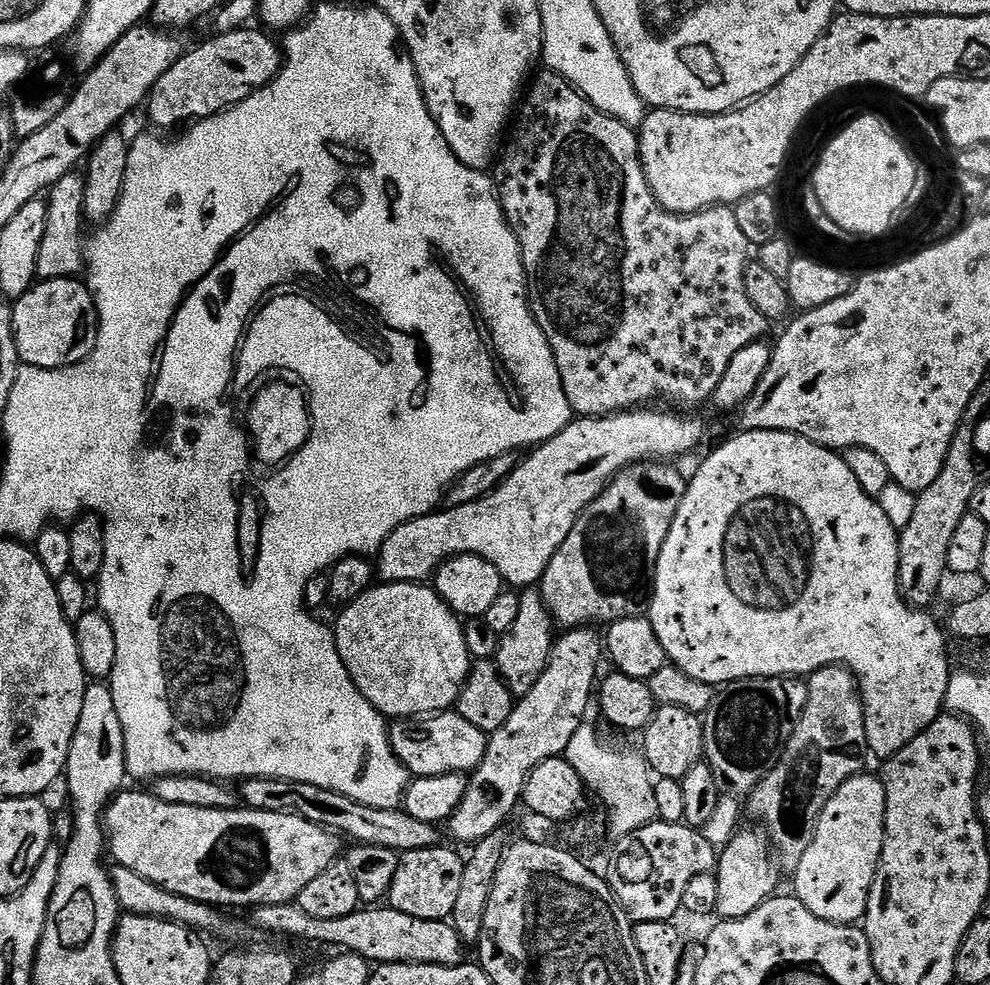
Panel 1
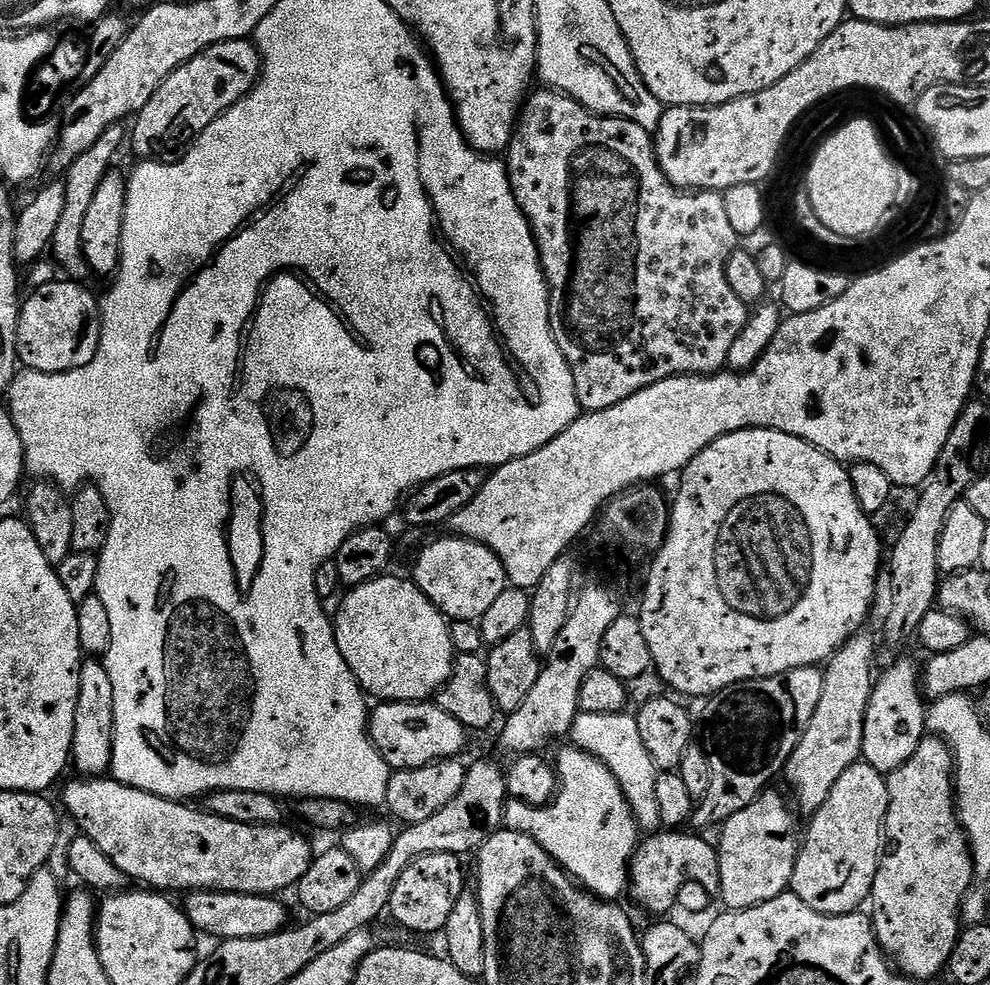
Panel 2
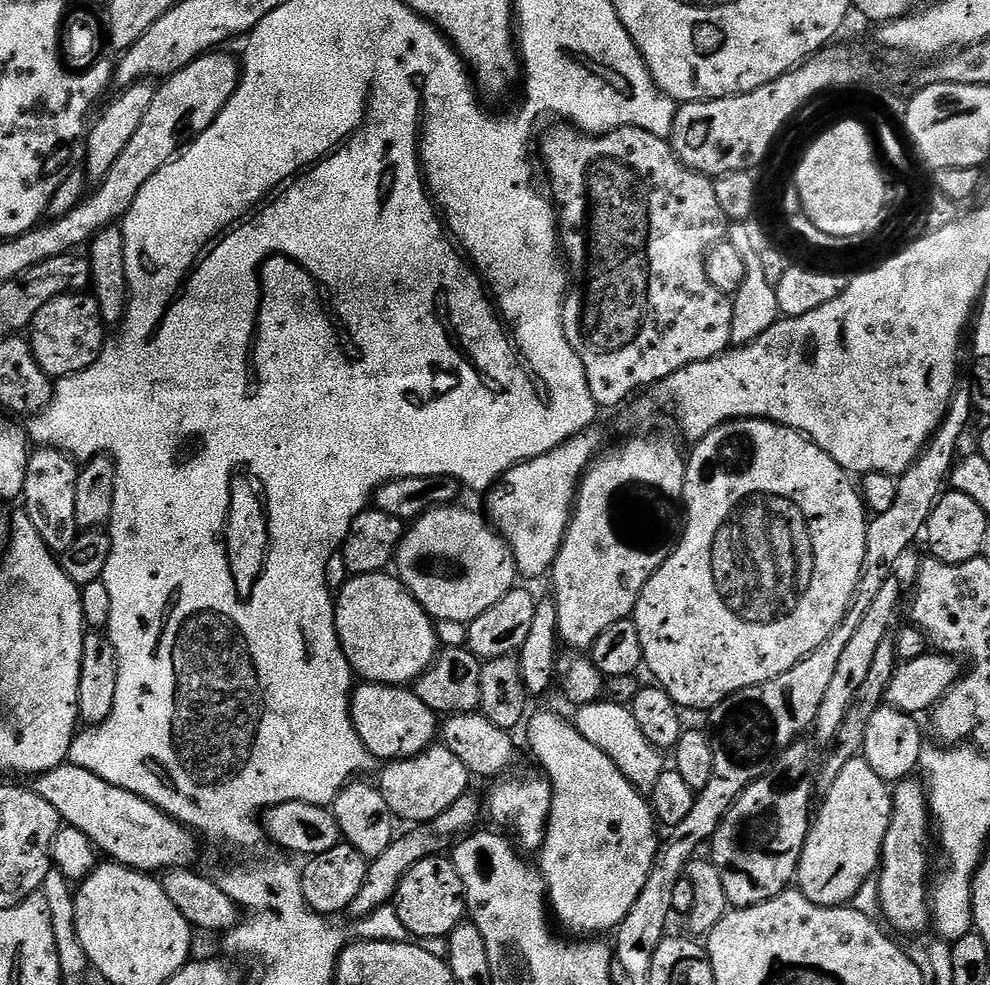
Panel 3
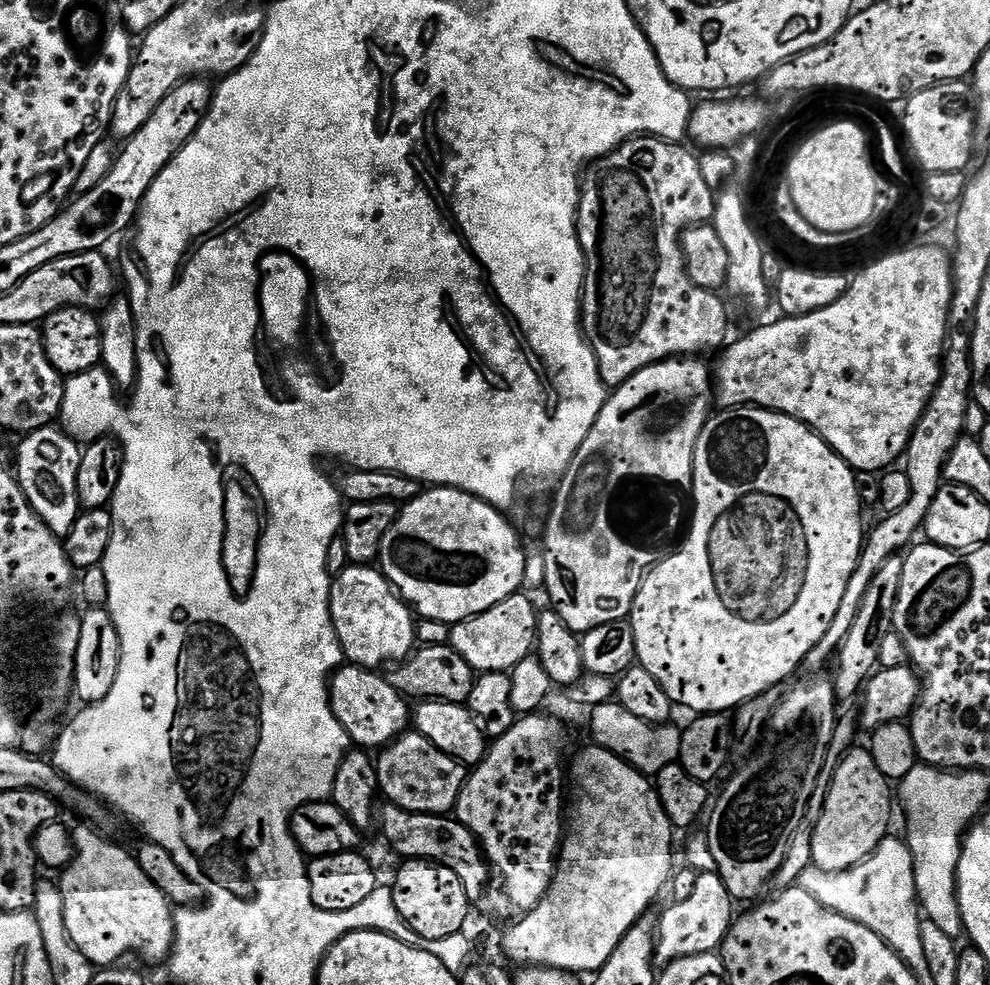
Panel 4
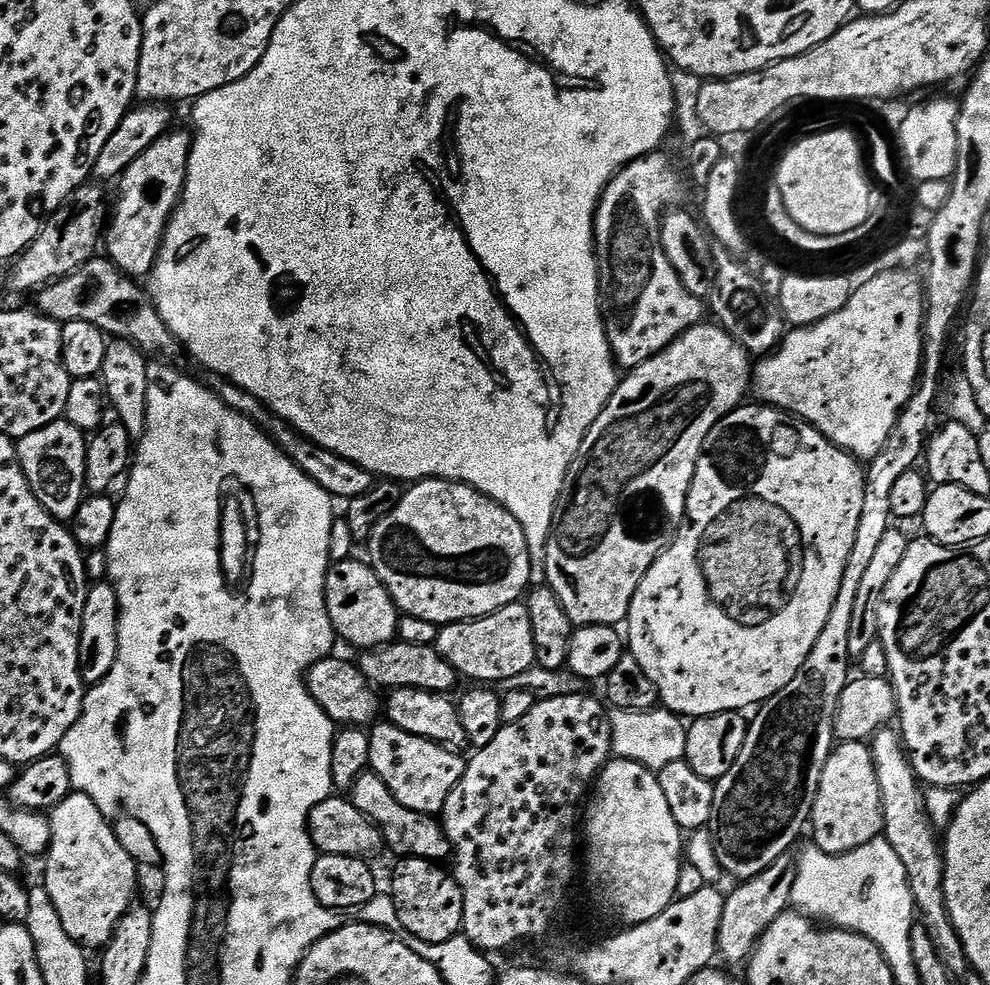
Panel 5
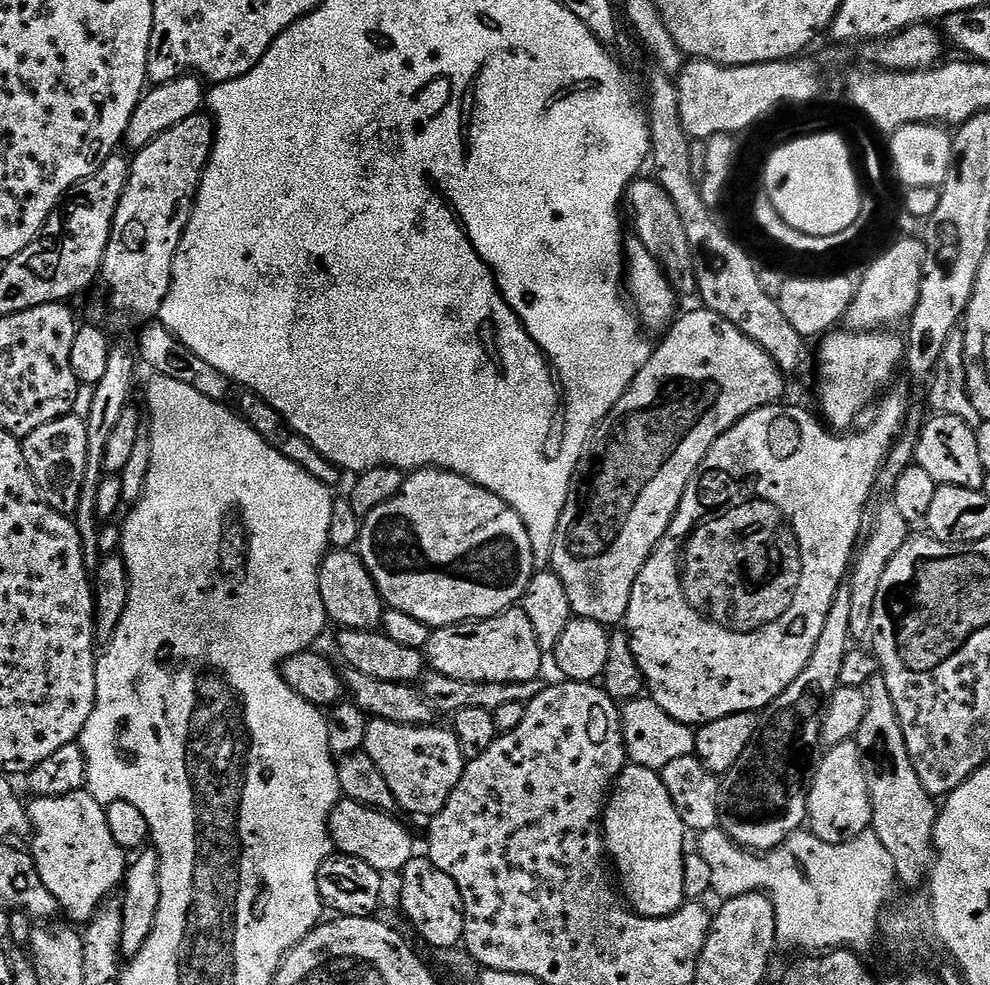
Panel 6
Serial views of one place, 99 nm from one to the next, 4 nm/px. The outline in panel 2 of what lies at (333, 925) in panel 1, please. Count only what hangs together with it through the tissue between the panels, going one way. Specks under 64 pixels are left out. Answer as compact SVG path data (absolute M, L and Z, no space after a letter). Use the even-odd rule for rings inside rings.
M190 892L183 897L182 910L197 933L223 942L238 938L266 938L289 927L288 908L276 896L255 896L241 892Z

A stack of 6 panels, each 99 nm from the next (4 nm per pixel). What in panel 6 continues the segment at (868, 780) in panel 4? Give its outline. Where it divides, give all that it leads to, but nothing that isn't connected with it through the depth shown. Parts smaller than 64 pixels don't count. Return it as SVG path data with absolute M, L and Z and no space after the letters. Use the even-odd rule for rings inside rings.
M855 739L843 740L838 746L827 749L816 766L816 777L808 785L807 827L822 842L841 844L858 838L872 826L870 790L866 786L864 758Z

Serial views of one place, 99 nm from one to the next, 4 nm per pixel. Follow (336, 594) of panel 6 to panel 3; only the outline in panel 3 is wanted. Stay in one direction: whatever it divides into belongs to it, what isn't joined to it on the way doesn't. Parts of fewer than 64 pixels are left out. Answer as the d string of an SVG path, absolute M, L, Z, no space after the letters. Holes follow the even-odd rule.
M380 571L352 576L340 587L334 603L340 645L361 681L408 686L419 680L436 659L435 623L395 575Z

